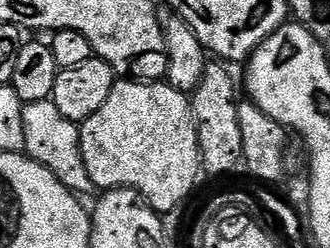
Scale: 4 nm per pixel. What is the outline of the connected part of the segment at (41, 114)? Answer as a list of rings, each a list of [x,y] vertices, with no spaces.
[[[53,100],[25,103],[22,107],[22,119],[26,157],[48,168],[48,172],[52,172],[52,176],[56,176],[60,184],[64,184],[75,194],[85,196],[95,193],[96,187],[92,184],[92,176],[88,176],[88,168],[84,168],[84,156],[78,135],[79,123],[68,120],[68,116],[63,116]]]

